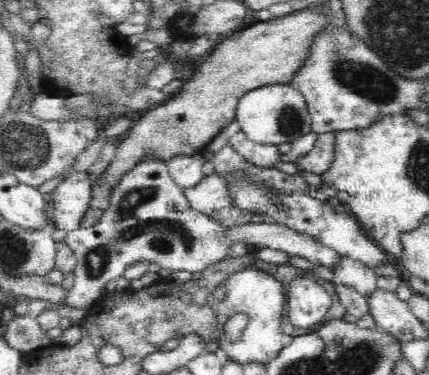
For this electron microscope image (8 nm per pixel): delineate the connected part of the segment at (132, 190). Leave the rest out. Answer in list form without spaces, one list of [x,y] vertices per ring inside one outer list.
[[[141,161],[135,169],[119,181],[110,195],[110,206],[103,212],[97,224],[93,229],[75,229],[67,234],[64,239],[66,245],[71,247],[72,253],[75,254],[76,266],[74,267],[74,284],[63,297],[61,303],[47,303],[43,299],[32,299],[28,308],[28,314],[31,318],[36,319],[45,308],[59,308],[62,305],[70,305],[78,308],[91,308],[95,301],[102,295],[102,289],[113,278],[123,276],[123,272],[129,265],[135,261],[146,261],[157,263],[161,268],[174,271],[195,271],[202,272],[211,264],[217,264],[229,253],[231,246],[235,243],[243,243],[249,246],[285,251],[289,255],[299,255],[308,259],[313,265],[325,265],[334,271],[335,265],[339,261],[339,253],[333,249],[319,244],[312,236],[301,234],[290,227],[278,223],[254,223],[249,222],[240,226],[226,227],[215,220],[210,215],[191,209],[183,190],[179,188],[171,178],[168,171],[168,165],[163,161]]]

